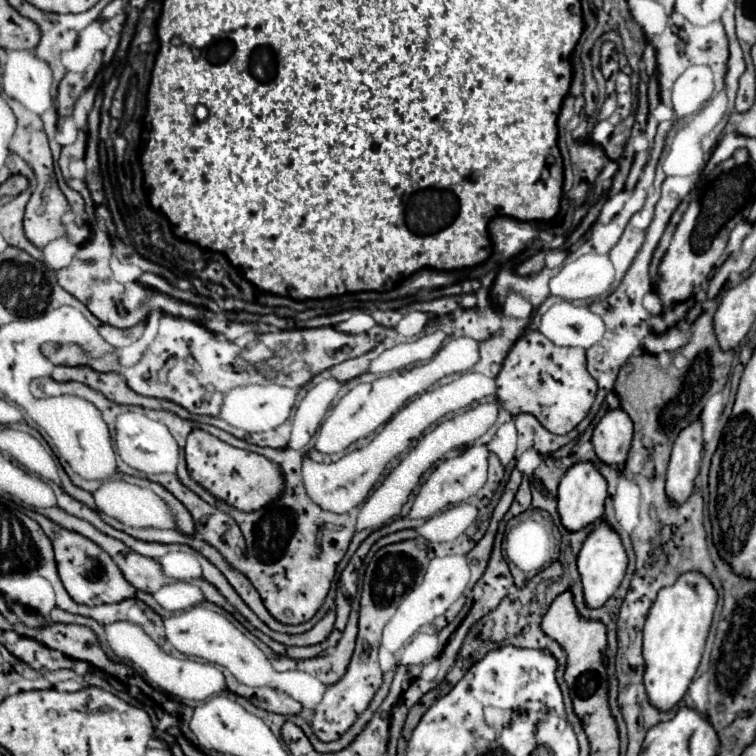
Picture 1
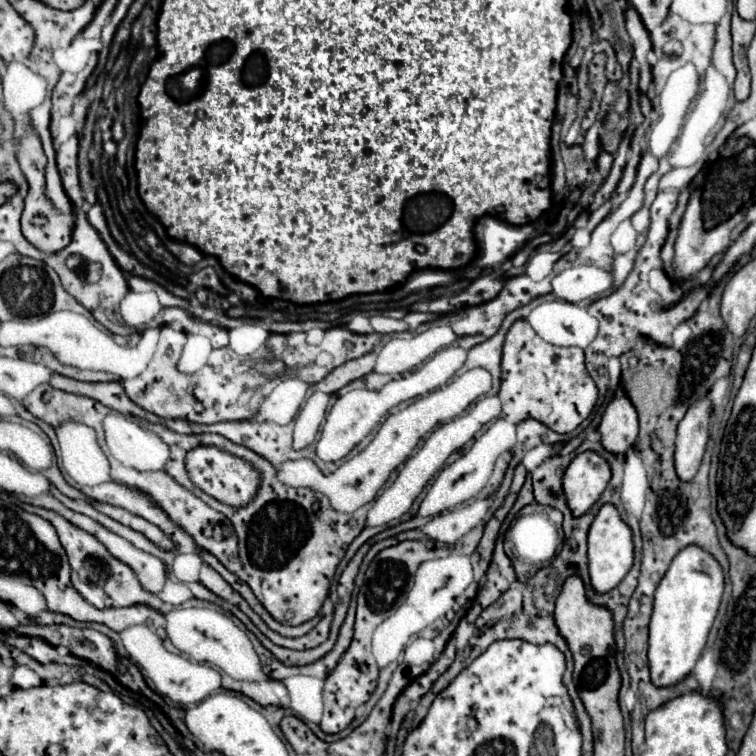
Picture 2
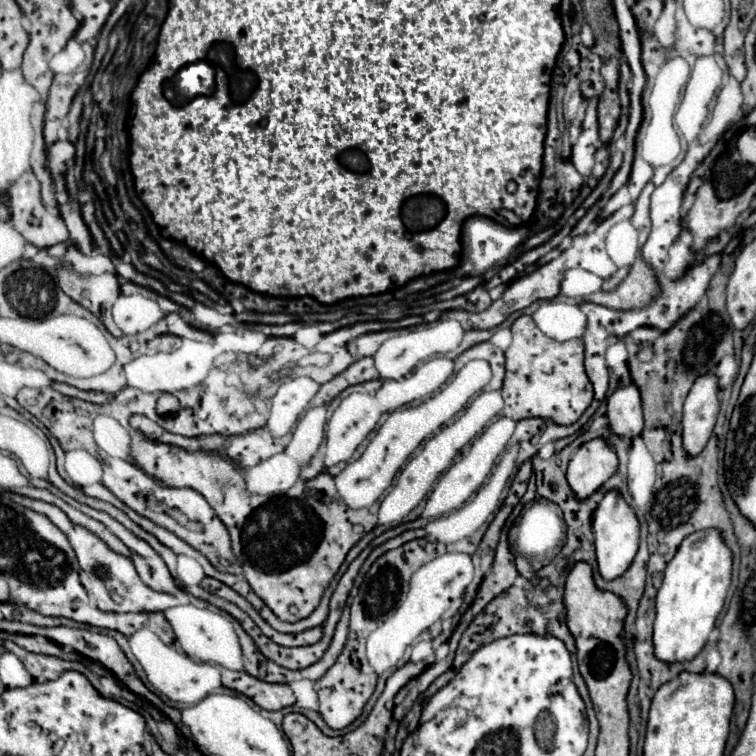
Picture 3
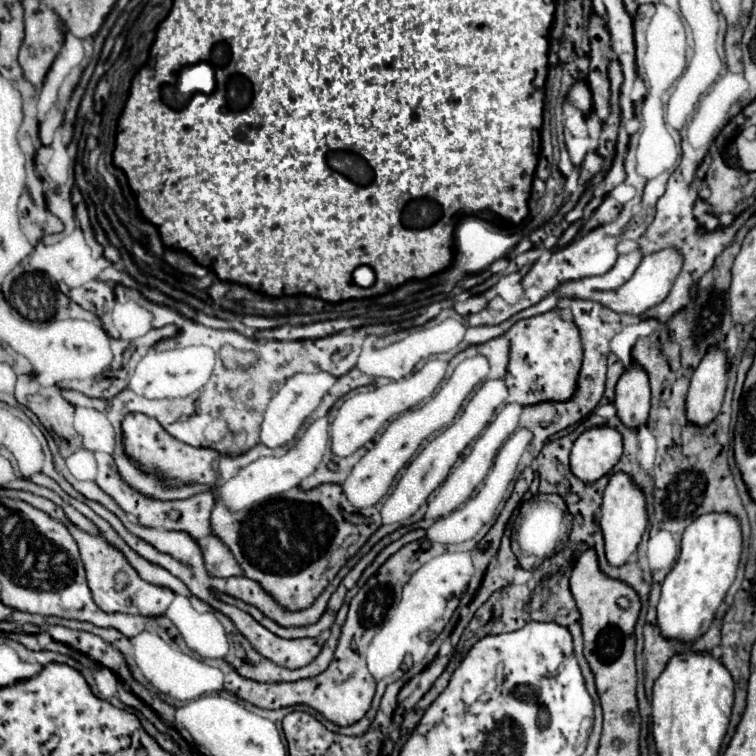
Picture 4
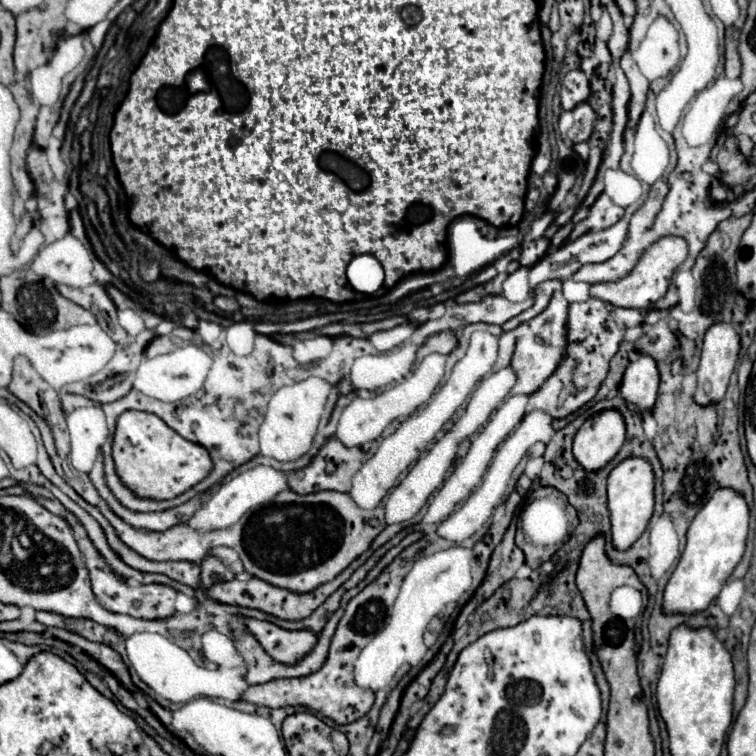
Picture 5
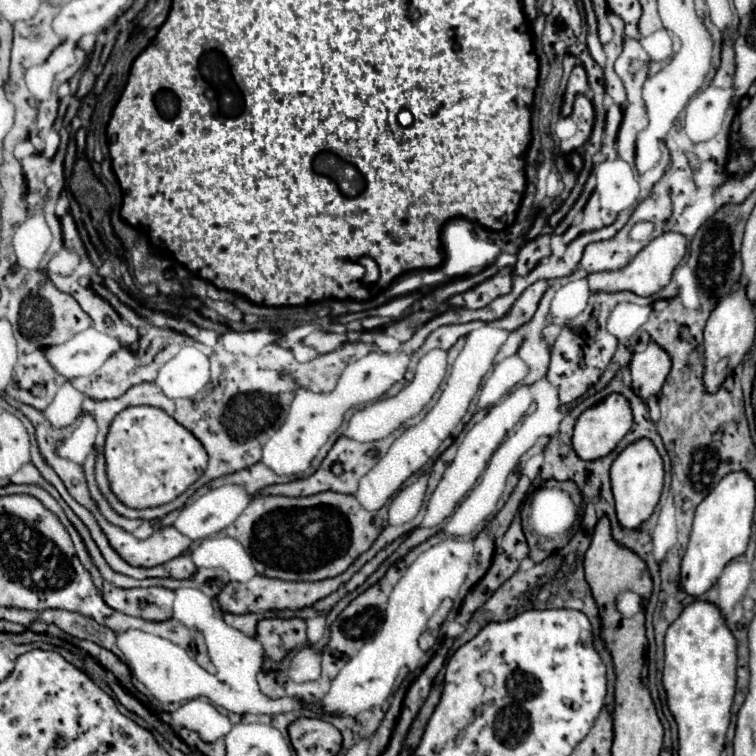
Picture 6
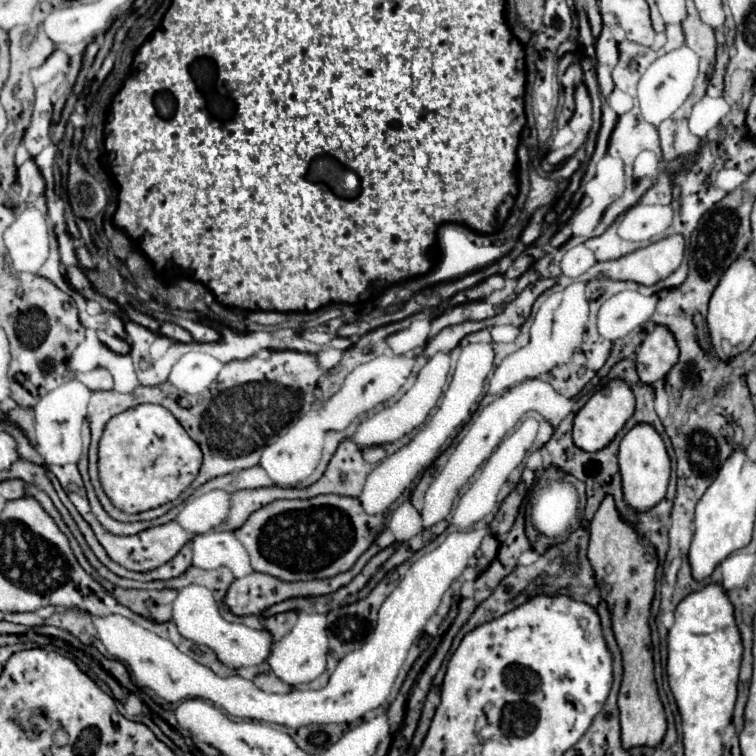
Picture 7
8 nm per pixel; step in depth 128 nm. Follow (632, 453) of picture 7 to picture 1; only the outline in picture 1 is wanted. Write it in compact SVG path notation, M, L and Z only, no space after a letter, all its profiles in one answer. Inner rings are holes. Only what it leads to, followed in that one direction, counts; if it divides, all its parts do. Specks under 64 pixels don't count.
M600 520L594 532L586 538L578 554L578 572L580 572L580 580L584 588L584 602L588 608L600 608L614 594L614 590L620 586L624 578L626 566L628 566L628 558L620 542L620 536L604 520Z

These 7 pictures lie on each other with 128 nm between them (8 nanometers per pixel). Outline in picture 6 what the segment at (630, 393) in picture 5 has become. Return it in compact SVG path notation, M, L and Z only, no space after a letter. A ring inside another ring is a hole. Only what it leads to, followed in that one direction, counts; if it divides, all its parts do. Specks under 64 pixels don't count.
M648 344L646 350L638 352L630 360L630 374L632 374L632 390L642 398L648 400L656 396L670 372L668 354L658 344Z

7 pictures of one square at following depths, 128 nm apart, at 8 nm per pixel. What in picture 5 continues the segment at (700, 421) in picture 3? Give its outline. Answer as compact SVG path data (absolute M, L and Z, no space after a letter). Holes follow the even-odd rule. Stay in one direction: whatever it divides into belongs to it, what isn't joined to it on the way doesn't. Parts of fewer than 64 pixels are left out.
M734 322L714 324L706 332L704 346L702 346L702 356L700 356L700 366L696 370L696 376L698 376L698 388L696 388L696 394L694 394L696 404L712 406L712 404L716 404L724 398L730 374L732 374L732 370L736 366L736 360L738 360L738 352L740 352L740 336L736 332Z

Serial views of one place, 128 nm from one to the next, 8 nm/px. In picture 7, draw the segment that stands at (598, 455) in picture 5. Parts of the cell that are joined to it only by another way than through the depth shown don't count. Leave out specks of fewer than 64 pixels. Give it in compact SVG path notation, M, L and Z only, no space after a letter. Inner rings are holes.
M612 380L606 388L598 390L586 402L586 406L576 414L574 430L572 430L574 444L584 452L598 452L598 450L606 448L614 440L614 436L624 428L624 424L628 422L632 412L634 412L632 390L628 388L628 384L620 384L620 380Z

